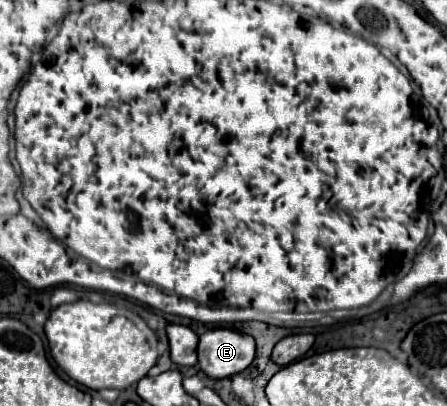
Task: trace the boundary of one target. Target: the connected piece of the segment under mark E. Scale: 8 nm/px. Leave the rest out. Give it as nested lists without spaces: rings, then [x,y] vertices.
[[[210,328],[200,336],[198,364],[210,378],[230,378],[254,360],[254,338],[230,328]]]

